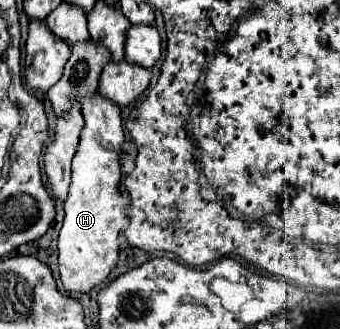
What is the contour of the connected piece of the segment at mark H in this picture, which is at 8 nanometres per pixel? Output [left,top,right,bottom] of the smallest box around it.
[59,94,125,294]

